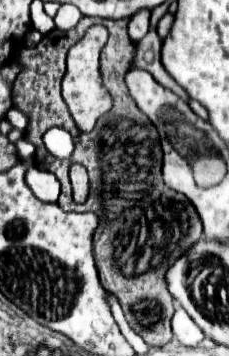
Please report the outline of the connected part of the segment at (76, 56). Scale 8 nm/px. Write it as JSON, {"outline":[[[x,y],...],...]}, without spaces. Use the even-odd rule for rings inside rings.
{"outline":[[[91,26],[85,32],[85,36],[75,46],[71,46],[67,54],[67,72],[63,78],[63,100],[81,130],[91,130],[97,118],[109,112],[113,106],[113,98],[103,86],[101,70],[99,70],[99,52],[105,46],[105,42],[107,42],[107,28]]]}

